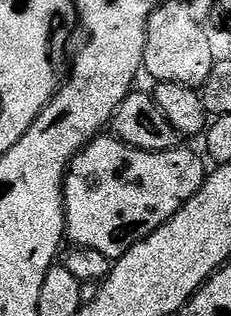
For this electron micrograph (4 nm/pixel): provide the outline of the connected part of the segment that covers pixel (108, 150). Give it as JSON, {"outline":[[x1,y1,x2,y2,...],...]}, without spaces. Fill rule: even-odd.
{"outline":[[97,136,72,160,64,180,64,225,66,238,73,247,85,246,113,260,134,244,143,242,158,227,166,224,204,185,205,159,188,150,135,150,115,136]]}

